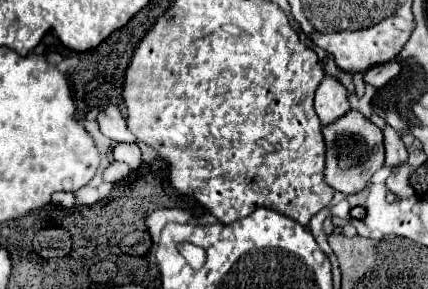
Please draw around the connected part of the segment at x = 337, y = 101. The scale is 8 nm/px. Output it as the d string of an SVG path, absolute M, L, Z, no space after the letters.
M325 76L315 94L315 112L321 124L327 126L337 118L341 118L343 114L347 114L349 110L351 110L349 94L345 92L345 88L341 88L341 84Z

